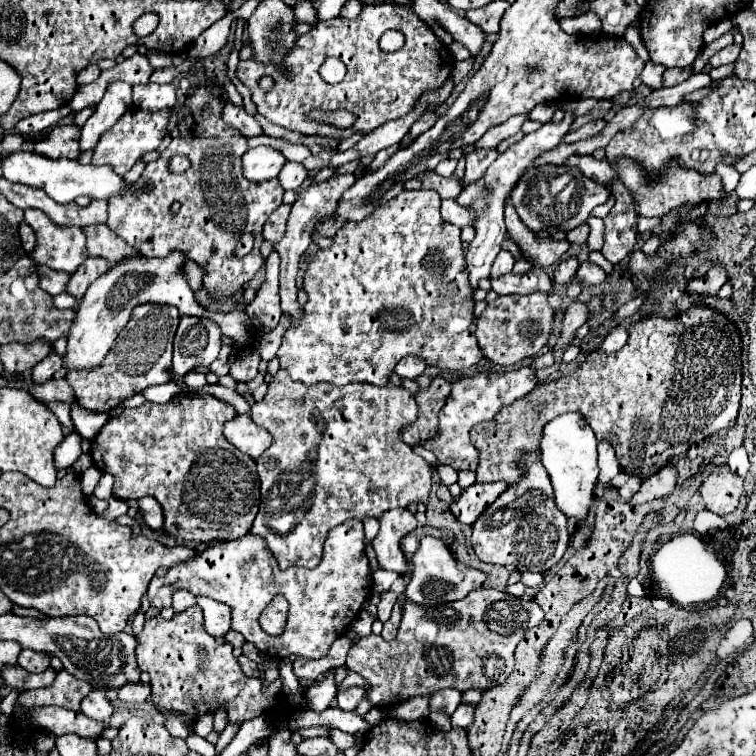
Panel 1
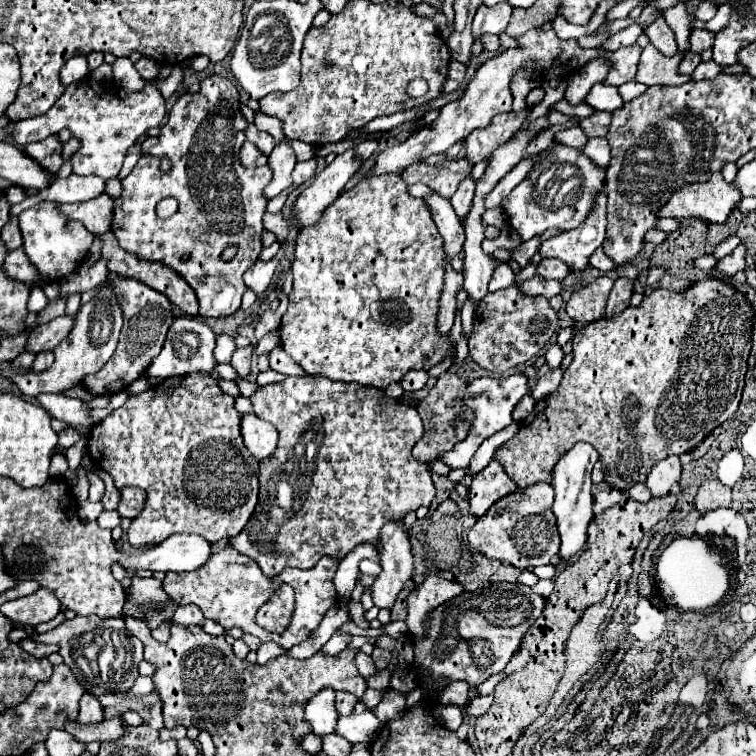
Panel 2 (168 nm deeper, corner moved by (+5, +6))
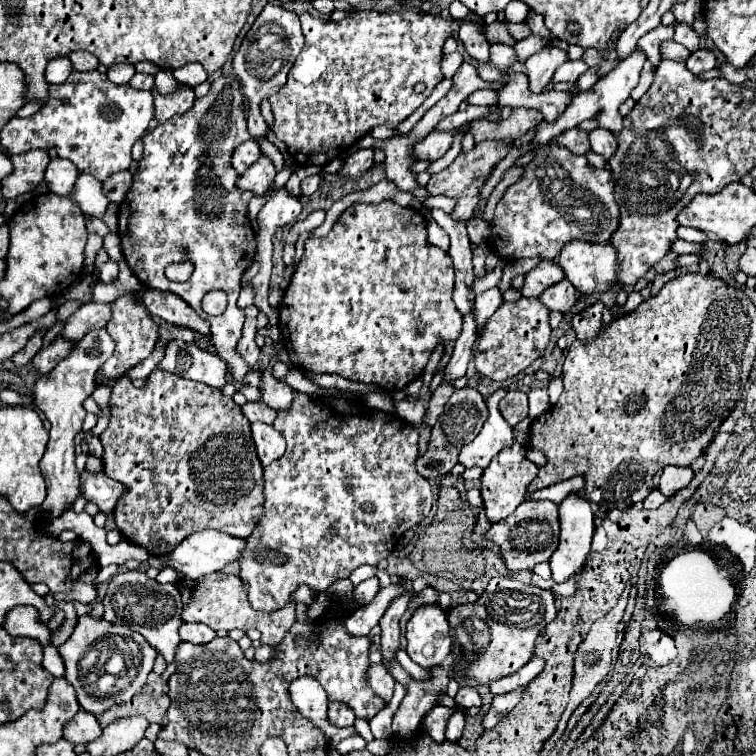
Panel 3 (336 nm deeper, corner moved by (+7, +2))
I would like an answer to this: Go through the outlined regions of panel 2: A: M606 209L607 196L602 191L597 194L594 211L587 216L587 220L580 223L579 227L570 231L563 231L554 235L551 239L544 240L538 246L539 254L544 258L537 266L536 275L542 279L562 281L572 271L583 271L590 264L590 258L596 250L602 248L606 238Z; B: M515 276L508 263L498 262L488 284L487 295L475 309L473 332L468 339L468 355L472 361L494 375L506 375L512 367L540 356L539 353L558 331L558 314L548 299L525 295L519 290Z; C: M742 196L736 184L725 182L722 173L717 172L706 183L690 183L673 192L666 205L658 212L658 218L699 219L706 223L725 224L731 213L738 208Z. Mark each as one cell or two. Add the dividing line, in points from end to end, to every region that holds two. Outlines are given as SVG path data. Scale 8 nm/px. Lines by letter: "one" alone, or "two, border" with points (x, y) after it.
A: two, border (544, 258), (556, 257), (570, 269)
B: two, border (515, 284), (501, 288), (488, 292)
C: one

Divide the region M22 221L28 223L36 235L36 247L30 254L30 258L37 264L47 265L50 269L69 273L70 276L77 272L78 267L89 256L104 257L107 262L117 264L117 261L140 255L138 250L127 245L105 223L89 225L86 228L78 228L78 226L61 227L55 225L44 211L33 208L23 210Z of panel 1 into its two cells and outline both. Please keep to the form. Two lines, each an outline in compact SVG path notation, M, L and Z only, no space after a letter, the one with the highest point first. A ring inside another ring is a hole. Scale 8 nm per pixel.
M33 208L23 210L22 221L35 231L36 247L30 258L37 264L72 276L89 257L82 228L55 225L44 211Z
M105 223L82 228L86 237L89 256L104 257L107 262L117 264L132 256L139 256L139 251L127 245L117 233L113 233Z

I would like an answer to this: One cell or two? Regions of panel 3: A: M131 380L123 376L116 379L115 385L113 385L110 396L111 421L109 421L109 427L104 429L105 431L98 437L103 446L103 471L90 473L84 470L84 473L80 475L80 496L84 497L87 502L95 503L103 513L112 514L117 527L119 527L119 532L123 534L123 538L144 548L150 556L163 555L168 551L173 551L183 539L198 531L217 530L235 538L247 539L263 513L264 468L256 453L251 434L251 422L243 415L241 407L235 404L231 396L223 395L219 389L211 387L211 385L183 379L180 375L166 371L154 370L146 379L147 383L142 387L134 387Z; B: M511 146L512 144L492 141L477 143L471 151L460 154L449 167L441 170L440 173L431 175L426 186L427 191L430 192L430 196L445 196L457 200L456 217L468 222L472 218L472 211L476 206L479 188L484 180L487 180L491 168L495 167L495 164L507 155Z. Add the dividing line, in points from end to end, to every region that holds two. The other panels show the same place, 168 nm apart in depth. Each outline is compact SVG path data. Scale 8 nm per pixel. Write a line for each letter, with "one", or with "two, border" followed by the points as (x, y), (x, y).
A: two, border (103, 470), (108, 476), (118, 480), (125, 488), (125, 493), (114, 507), (112, 514)
B: one

